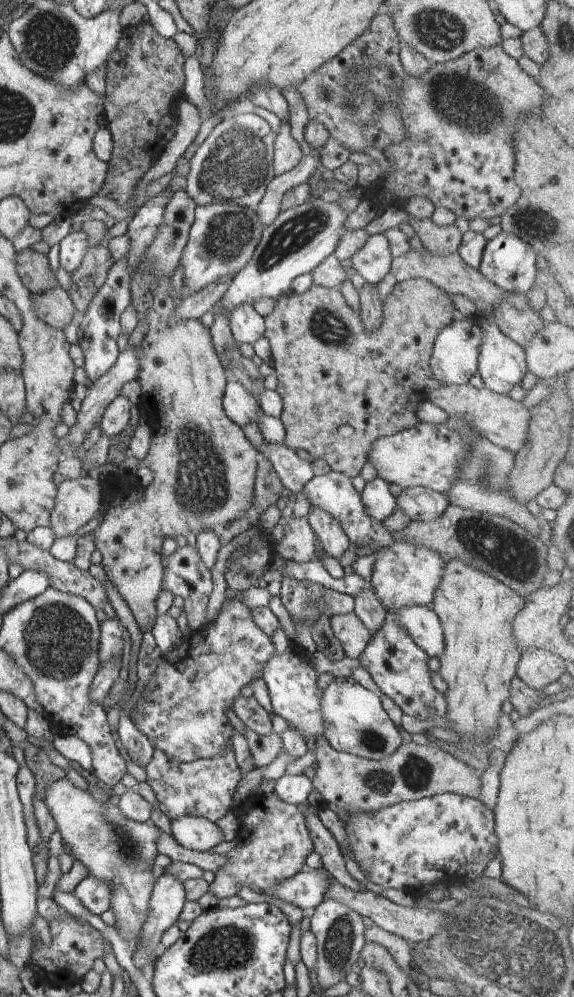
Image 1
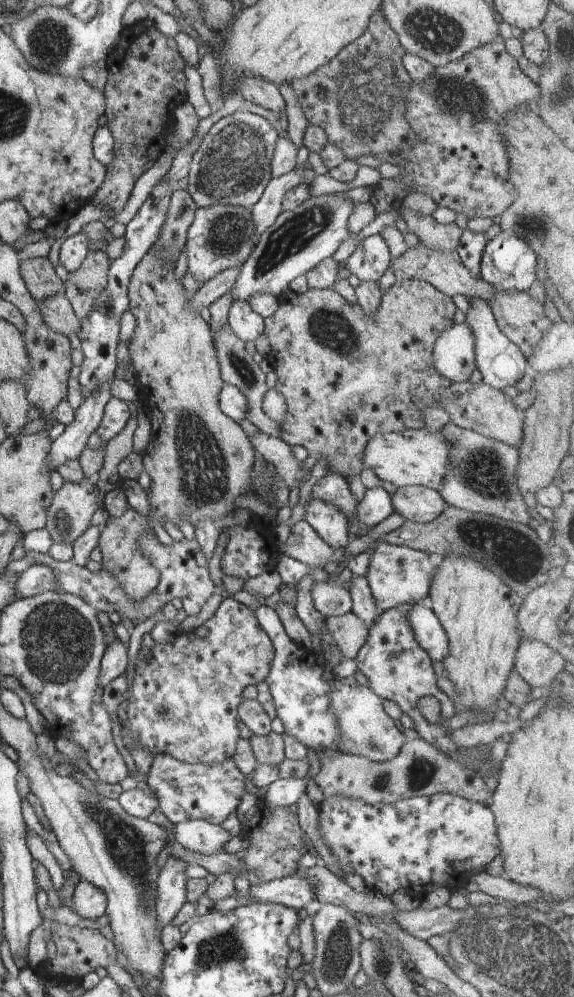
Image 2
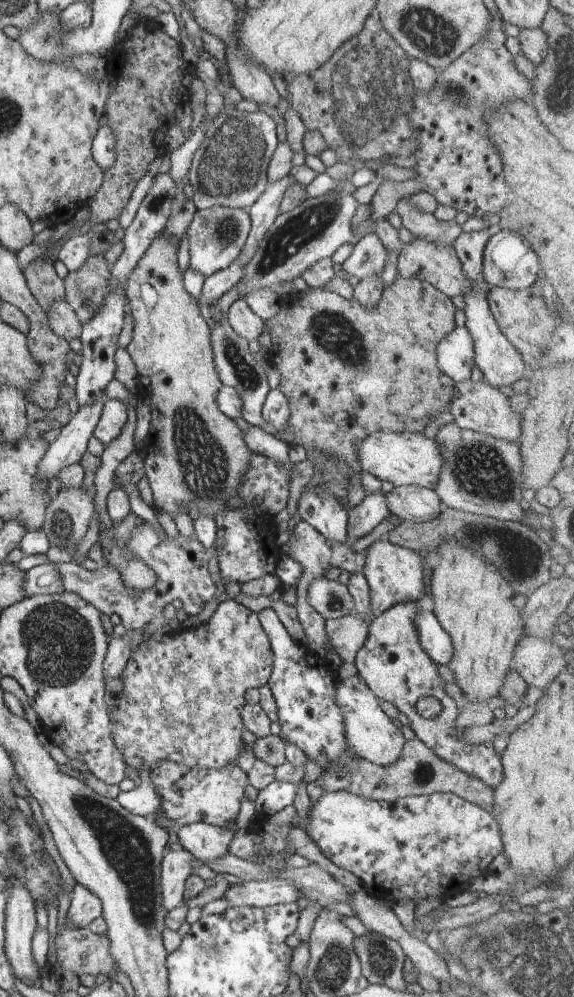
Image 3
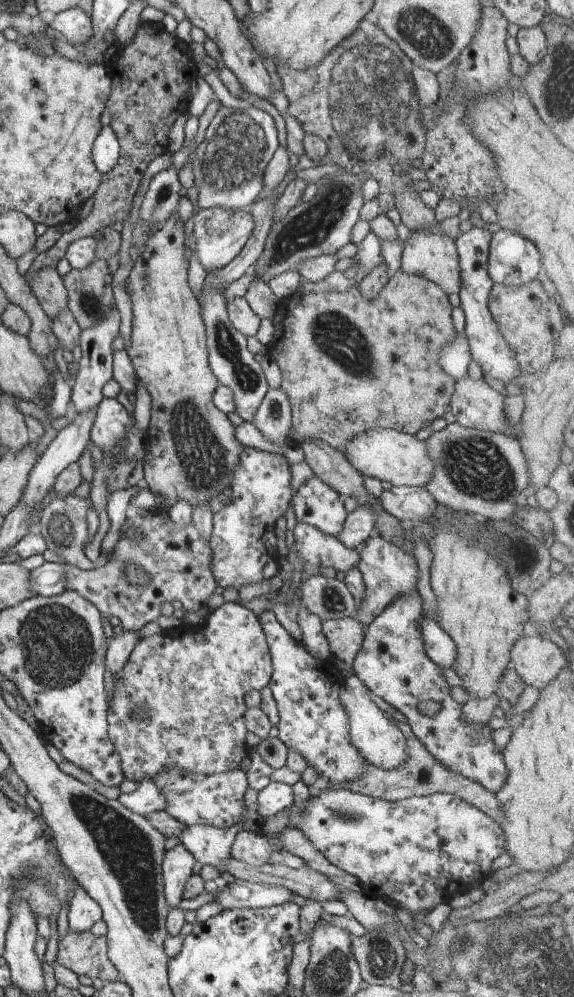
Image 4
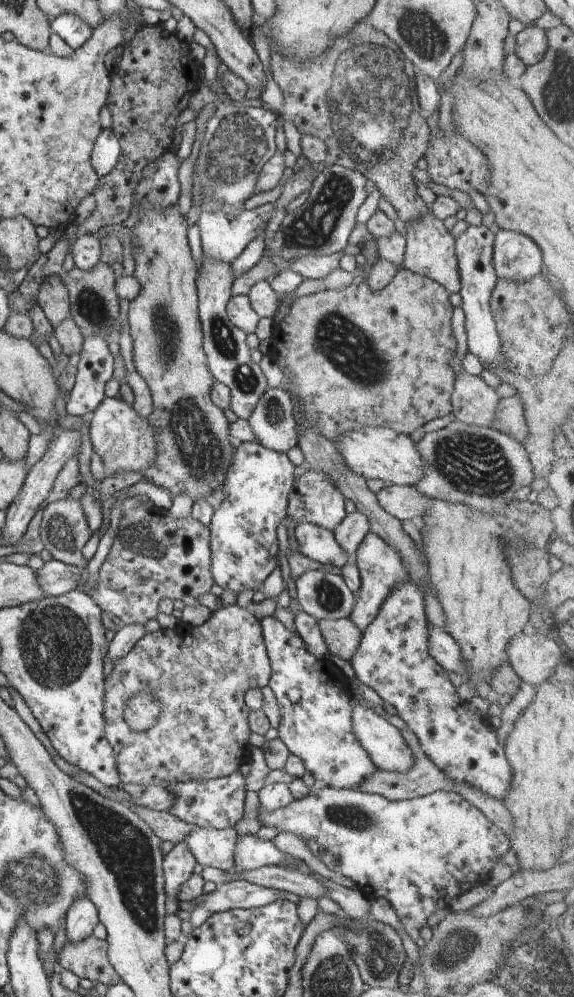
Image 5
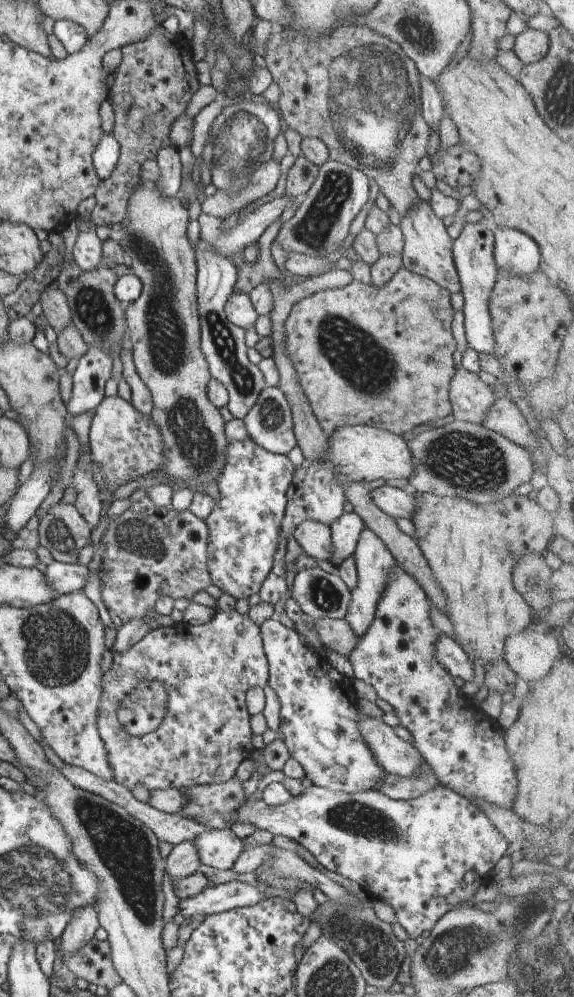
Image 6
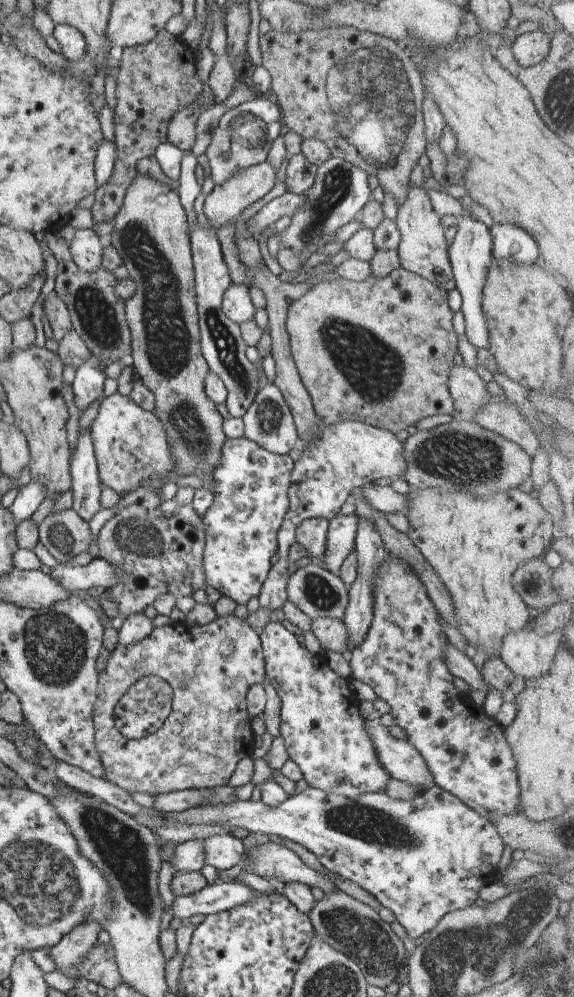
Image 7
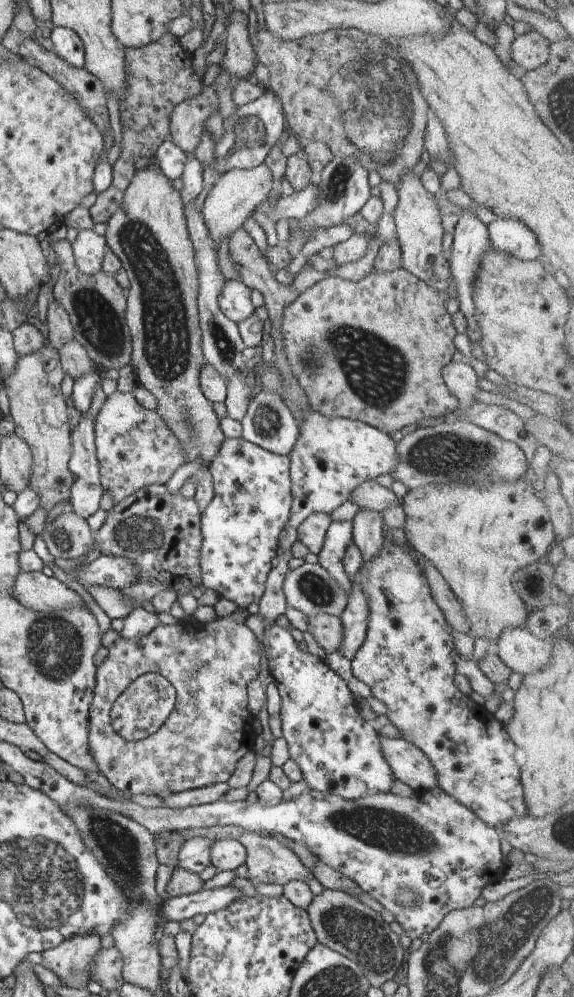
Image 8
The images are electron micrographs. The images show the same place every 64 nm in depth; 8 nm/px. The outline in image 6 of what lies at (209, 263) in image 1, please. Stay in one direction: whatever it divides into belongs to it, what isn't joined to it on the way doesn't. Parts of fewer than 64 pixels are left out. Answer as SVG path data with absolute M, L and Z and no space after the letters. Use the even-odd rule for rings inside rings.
M283 195L266 202L260 207L253 207L245 214L235 218L232 228L226 228L226 225L229 225L229 223L227 223L227 220L225 219L216 218L215 216L210 216L206 213L200 213L198 217L201 228L200 237L208 244L208 246L210 246L210 248L218 250L222 256L226 256L226 258L233 261L234 256L242 254L243 250L248 245L257 243L264 230L266 230L272 222L280 218L280 215L284 212L291 200L292 196Z

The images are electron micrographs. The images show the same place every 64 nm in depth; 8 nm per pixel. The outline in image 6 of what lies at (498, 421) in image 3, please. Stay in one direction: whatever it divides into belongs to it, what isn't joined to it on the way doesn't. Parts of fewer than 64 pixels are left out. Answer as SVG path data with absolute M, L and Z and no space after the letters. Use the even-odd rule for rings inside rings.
M456 367L450 382L450 402L455 420L481 424L494 404L494 393L482 378L464 367Z

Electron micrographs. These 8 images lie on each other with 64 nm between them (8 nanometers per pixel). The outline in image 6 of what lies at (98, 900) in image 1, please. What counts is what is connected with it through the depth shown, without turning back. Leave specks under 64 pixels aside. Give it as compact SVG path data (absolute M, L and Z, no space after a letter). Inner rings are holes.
M86 906L82 910L75 910L70 924L60 938L60 945L55 947L56 951L62 953L62 959L76 954L82 946L86 946L94 939L95 933L100 928L97 911L93 906Z

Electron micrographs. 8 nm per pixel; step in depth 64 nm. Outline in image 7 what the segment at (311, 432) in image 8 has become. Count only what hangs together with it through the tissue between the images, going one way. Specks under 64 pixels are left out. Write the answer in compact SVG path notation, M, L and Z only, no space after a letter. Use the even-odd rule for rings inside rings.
M318 420L317 428L318 432L322 428L322 446L318 440L316 450L320 452L320 456L326 458L328 464L332 464L332 498L326 496L326 498L318 500L318 496L322 494L322 488L320 488L322 476L318 472L312 472L310 468L304 468L305 444L299 443L297 447L300 451L300 458L293 462L290 488L288 488L290 508L288 508L288 514L286 514L277 534L278 562L271 566L259 596L259 606L268 609L273 615L276 610L282 609L288 600L288 593L286 592L289 578L288 556L290 545L296 541L296 529L299 524L310 518L326 518L330 521L337 516L342 505L350 500L352 489L382 477L390 479L402 477L404 470L406 470L406 460L402 456L402 442L398 441L392 431L358 420L342 420L342 422L330 424L330 426L326 426ZM310 492L312 492L312 500L316 500L316 502L308 504Z

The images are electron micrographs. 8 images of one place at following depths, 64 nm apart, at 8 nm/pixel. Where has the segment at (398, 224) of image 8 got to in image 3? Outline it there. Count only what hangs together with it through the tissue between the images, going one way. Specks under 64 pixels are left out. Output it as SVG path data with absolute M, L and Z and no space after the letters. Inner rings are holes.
M414 237L414 240L405 244L399 252L397 270L399 275L406 277L416 275L422 280L428 281L432 286L435 286L449 297L458 296L458 294L465 295L475 291L475 288L470 286L470 280L468 280L468 276L466 276L462 268L462 263L459 261L458 255L452 245L434 244L434 242Z

